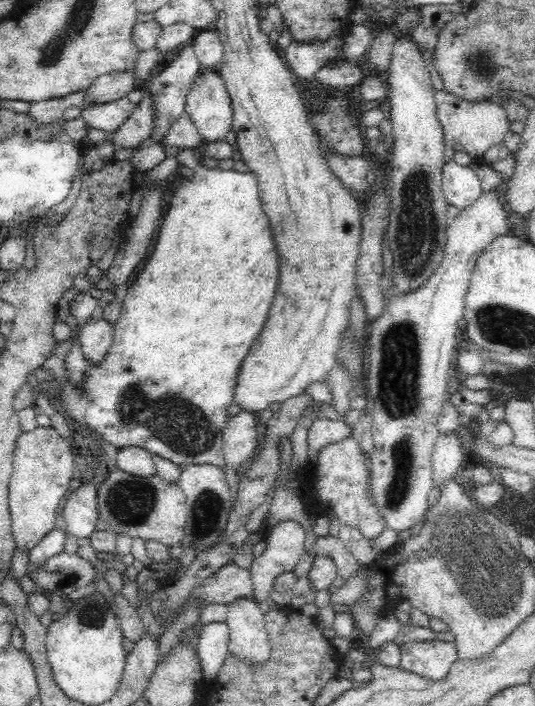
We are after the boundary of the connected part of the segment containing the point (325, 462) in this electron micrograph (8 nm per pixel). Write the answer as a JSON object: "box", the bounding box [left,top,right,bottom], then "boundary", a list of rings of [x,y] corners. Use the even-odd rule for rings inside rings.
{"box":[298,434,386,540],"boundary":[[[350,434],[341,442],[330,442],[320,448],[316,460],[308,461],[302,469],[308,470],[304,480],[298,480],[308,497],[305,506],[308,508],[309,517],[328,517],[330,522],[337,519],[344,526],[358,529],[368,540],[376,540],[385,529],[386,519],[369,494],[370,472],[365,455],[360,444]]]}

